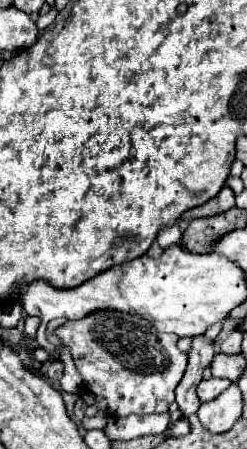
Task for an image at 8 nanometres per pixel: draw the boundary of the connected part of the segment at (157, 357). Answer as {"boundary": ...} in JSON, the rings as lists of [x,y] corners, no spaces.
{"boundary":[[[100,310],[98,314],[90,314],[80,322],[64,322],[54,330],[54,334],[62,340],[64,346],[70,348],[86,390],[100,394],[108,400],[110,416],[124,418],[130,414],[144,416],[166,412],[168,406],[174,402],[174,390],[180,384],[180,378],[184,376],[188,362],[186,354],[176,346],[178,342],[176,334],[160,334],[152,328],[150,322],[144,322],[144,318],[136,318],[132,314],[116,314],[112,310]]]}

